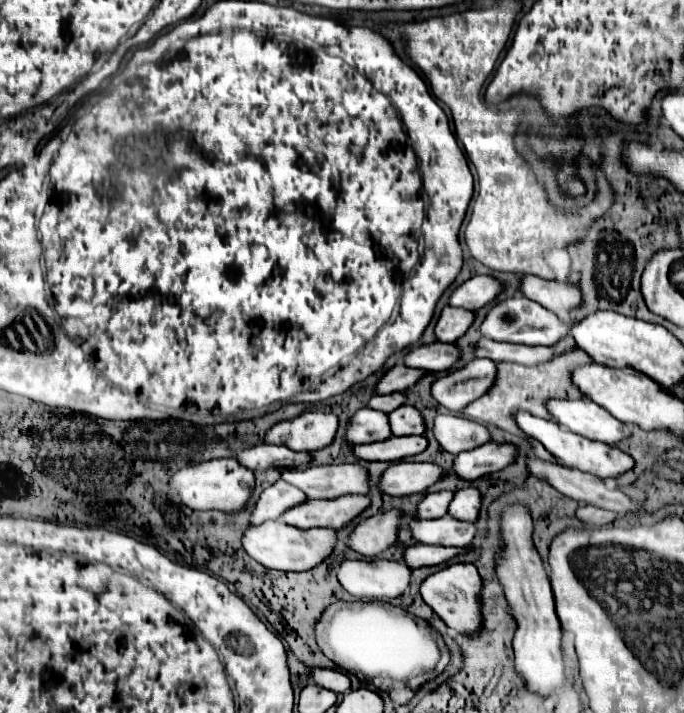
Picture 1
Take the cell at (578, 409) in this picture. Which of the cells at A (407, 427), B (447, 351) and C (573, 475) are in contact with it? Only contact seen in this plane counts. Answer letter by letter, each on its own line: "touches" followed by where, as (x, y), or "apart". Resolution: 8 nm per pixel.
A: apart
B: apart
C: apart

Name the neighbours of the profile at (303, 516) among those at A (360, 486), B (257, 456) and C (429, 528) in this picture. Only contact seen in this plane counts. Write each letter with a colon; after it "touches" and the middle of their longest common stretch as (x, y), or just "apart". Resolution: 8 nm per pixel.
A: touches (337, 497)
B: apart
C: apart

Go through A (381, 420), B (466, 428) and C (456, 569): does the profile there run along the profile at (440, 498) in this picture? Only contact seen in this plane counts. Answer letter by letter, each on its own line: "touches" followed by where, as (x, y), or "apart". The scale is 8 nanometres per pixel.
A: apart
B: apart
C: apart

